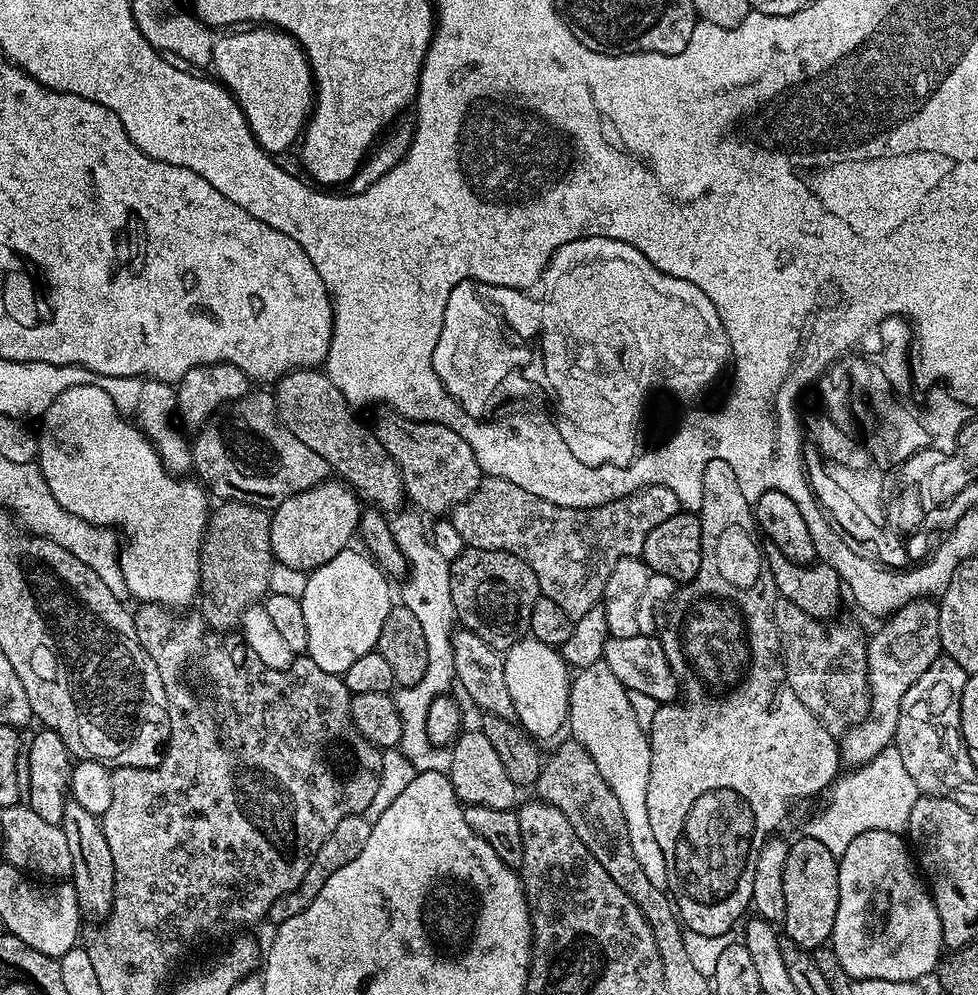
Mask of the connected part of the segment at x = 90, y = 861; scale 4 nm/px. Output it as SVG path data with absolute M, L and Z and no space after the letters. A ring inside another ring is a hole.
M68 798L64 803L64 819L62 827L66 834L66 842L70 846L70 862L72 874L70 883L77 894L77 902L81 913L92 920L103 921L112 911L114 902L114 858L110 854L110 842L106 842L104 825L94 814L82 810L78 802Z

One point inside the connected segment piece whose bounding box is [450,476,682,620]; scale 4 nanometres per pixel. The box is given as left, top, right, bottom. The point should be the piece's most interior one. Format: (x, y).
(573, 551)

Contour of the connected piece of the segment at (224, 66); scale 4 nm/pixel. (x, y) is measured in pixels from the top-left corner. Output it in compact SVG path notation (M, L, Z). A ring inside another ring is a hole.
M268 26L236 30L215 39L211 69L217 81L235 97L260 147L269 155L288 149L301 137L314 106L314 81L303 48L288 33Z

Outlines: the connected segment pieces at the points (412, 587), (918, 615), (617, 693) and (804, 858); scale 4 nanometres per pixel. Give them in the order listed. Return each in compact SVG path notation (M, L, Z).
M402 510L395 513L389 524L395 544L405 558L408 575L402 590L401 603L413 611L425 631L427 646L427 666L425 677L412 687L400 688L394 696L398 706L399 718L403 724L399 750L417 772L447 773L450 766L451 751L435 746L428 738L427 718L430 706L440 696L447 695L451 684L456 680L452 633L456 630L456 611L450 595L451 561L442 557L429 538L415 511Z
M929 597L912 601L885 619L885 624L875 635L869 637L867 646L868 689L871 692L871 704L868 707L867 718L845 732L840 740L840 754L843 763L852 764L857 768L868 764L882 750L894 741L898 728L898 717L901 713L902 698L914 684L930 668L932 662L942 654L940 636L940 607Z
M602 662L579 669L571 677L567 727L571 739L582 745L590 758L594 758L598 774L602 774L606 786L610 786L614 792L614 798L618 798L618 806L622 806L622 818L626 818L626 830L630 830L630 846L647 880L654 886L667 889L666 857L654 839L654 829L650 827L650 818L646 815L646 786L650 786L650 742L646 729L638 726L638 718L634 718L634 706L630 706L628 693L622 682L614 678L610 666Z
M801 835L801 840L792 840L786 854L786 866L782 870L782 894L786 894L786 914L782 921L783 935L800 948L815 950L827 945L832 938L834 918L838 914L838 858L812 836Z

